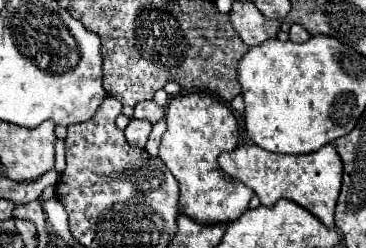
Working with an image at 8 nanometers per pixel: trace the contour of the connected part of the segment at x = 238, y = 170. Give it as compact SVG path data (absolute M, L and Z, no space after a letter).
M241 145L229 153L221 153L219 165L227 175L249 185L261 199L261 205L275 205L275 201L279 199L289 199L309 209L327 227L335 225L333 213L341 191L343 165L333 145L323 145L319 151L305 153L305 155L269 153L257 145Z

